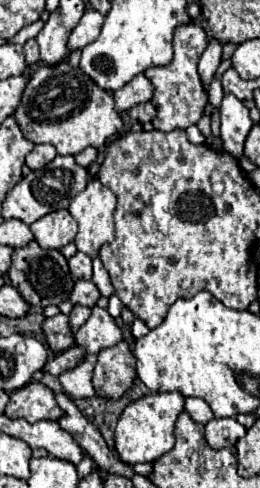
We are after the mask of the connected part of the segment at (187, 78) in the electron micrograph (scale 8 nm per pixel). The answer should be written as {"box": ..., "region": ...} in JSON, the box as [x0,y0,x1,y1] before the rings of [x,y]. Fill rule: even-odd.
{"box":[144,24,208,132],"region":[[[180,24],[180,28],[176,28],[176,36],[174,36],[172,64],[168,64],[168,68],[148,68],[148,72],[144,72],[144,76],[150,78],[154,84],[152,104],[156,106],[158,114],[152,120],[152,124],[156,130],[162,130],[162,132],[170,132],[174,128],[184,130],[202,118],[204,106],[208,102],[208,94],[204,92],[204,88],[200,84],[196,66],[198,66],[202,52],[206,50],[206,44],[208,42],[206,42],[206,34],[202,28],[198,28],[194,24]]]}

